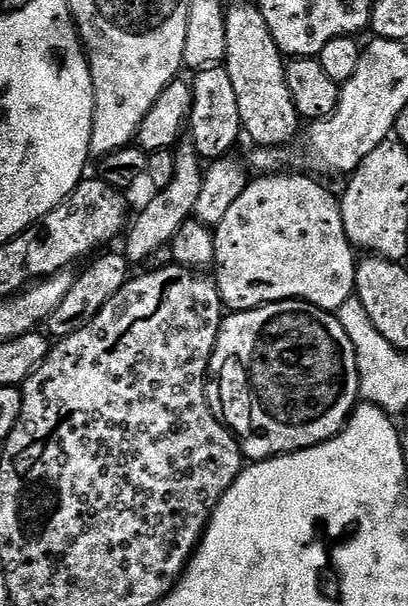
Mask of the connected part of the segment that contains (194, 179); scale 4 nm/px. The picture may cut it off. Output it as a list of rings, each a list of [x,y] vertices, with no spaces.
[[[190,141],[179,142],[174,151],[176,161],[176,177],[172,177],[172,185],[155,190],[154,196],[146,203],[142,215],[133,216],[128,230],[125,232],[126,248],[124,254],[131,264],[138,265],[150,259],[158,250],[169,248],[170,242],[180,233],[180,225],[191,222],[196,201],[200,201],[200,191],[204,178],[204,160]]]

